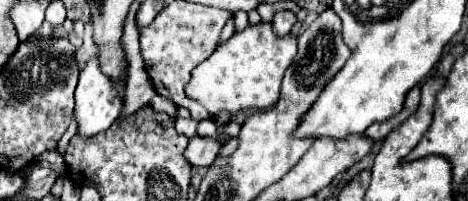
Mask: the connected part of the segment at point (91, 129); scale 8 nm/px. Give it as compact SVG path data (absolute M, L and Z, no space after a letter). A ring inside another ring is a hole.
M91 57L87 61L87 67L79 73L79 83L75 89L73 117L77 123L77 135L81 139L89 139L101 131L107 131L113 125L113 121L119 117L121 107L123 107L123 85L119 85L115 89L111 85L111 81L97 69L97 61L93 61L93 57Z

